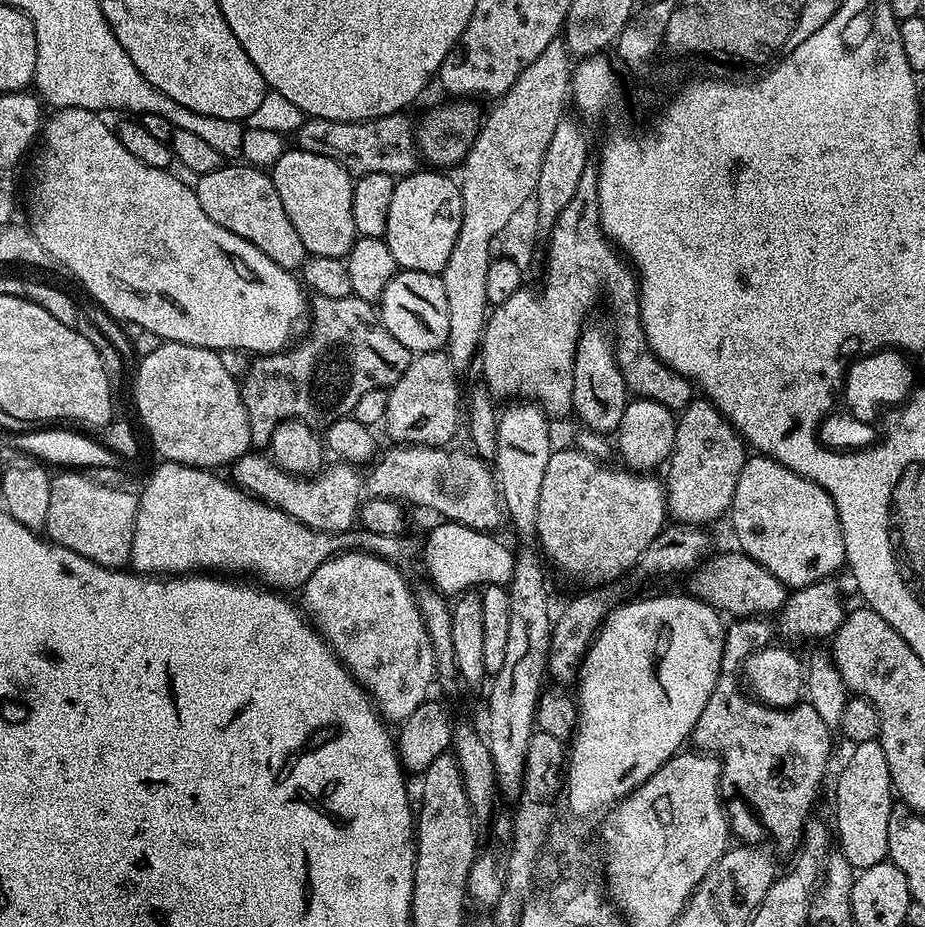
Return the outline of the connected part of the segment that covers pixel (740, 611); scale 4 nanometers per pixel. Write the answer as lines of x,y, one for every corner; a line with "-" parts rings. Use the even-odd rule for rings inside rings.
739,550
718,552
709,555
691,573
693,574
691,595
712,605
721,613
729,612
729,617
732,618
752,618
757,614
768,614
764,612
779,613
780,607
788,601
790,595
785,584
774,578
774,574
770,574
770,570
763,568
757,560
750,559

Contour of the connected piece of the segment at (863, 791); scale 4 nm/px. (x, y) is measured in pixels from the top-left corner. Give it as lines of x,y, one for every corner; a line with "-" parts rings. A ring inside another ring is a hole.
879,740
862,742
855,745
851,751
844,769
840,772
840,777
836,780
836,828
834,824
834,830
838,835
838,844
840,840
839,849
842,854
851,862
853,869
863,870
888,860
888,827
894,807
894,789
890,778
890,766
886,762
886,750

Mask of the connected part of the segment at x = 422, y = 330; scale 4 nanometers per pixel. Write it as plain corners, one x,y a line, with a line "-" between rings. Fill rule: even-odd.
397,271
378,301
381,324
414,354
438,352
447,345
450,334
450,309
446,306
446,286
435,272

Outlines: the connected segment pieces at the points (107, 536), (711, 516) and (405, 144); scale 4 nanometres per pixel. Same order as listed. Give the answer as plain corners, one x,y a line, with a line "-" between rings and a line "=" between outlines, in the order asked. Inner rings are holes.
80,470
57,471
52,476
50,486
50,511
44,527
47,539
66,550
74,550
74,554
82,554
82,558
90,558
90,562
94,562
98,566
123,569
132,558
134,522
138,514
140,498
135,491
127,492
122,487
100,484
91,475
=
693,398
679,413
672,455
666,461
666,495
673,521
708,526
732,507
738,474
746,459
744,437
707,398
=
395,112
373,120
338,122
317,116
305,119
294,133
295,147
310,154
322,154
322,158
334,158
356,176
366,174
390,174
403,178
417,171
418,149
413,121
407,120
404,112

